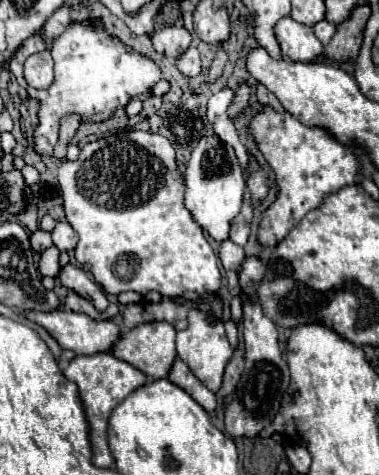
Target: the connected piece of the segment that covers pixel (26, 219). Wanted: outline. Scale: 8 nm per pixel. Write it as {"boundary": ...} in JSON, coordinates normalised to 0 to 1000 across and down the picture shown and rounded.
{"boundary":[[[69,396],[69,413],[74,413],[74,434],[69,434],[69,446],[42,455],[42,463],[69,476],[79,488],[95,488],[106,476],[100,476],[100,463],[95,463],[95,434],[84,429],[84,417],[79,417],[79,400]]]}

